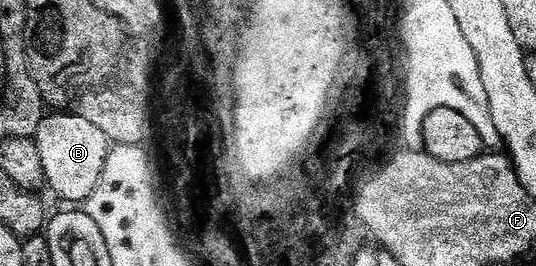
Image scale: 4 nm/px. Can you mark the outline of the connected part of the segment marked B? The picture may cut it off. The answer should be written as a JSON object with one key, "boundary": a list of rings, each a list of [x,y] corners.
{"boundary":[[[56,110],[45,115],[38,126],[34,137],[38,146],[38,154],[42,154],[42,170],[45,185],[56,196],[69,200],[69,205],[80,206],[94,194],[94,186],[98,186],[98,178],[102,178],[102,166],[106,166],[106,158],[110,141],[98,126],[86,122],[86,118],[73,114],[68,110]]]}

